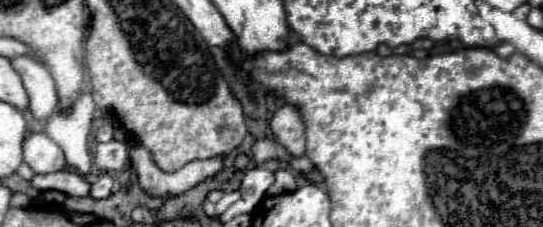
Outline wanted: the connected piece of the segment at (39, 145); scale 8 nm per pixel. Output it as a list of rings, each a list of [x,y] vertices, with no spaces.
[[[33,133],[25,139],[23,159],[35,173],[53,173],[67,167],[61,147],[45,133]]]

